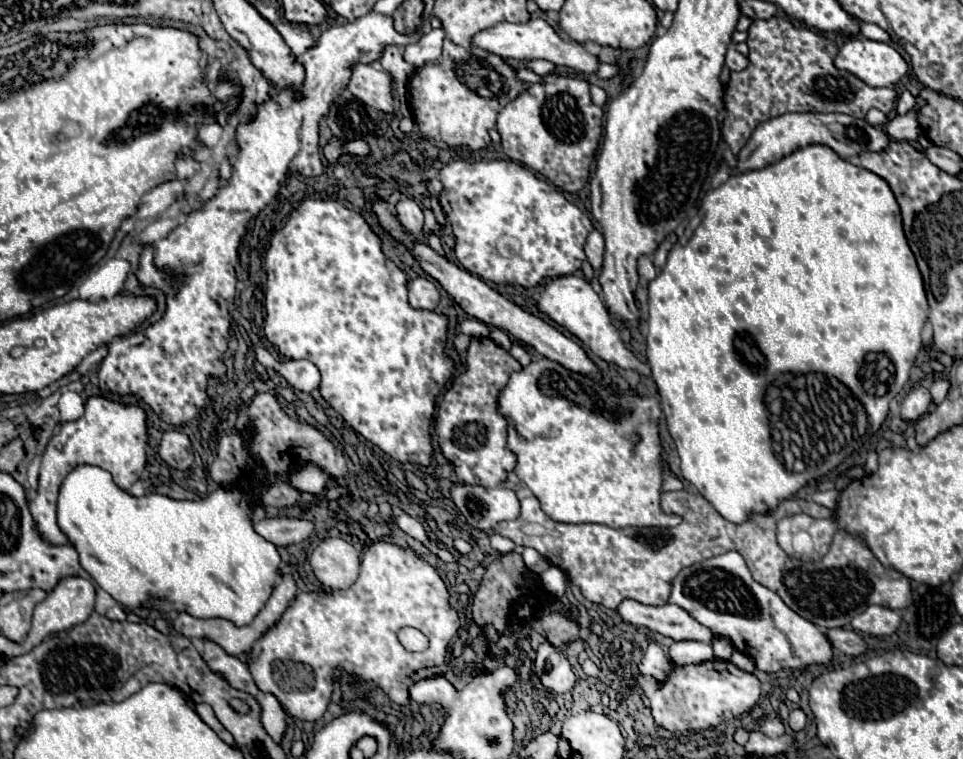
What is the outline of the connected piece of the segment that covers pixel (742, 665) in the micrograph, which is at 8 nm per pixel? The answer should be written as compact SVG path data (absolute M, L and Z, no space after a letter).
M735 651L735 653L733 653L733 663L735 663L739 669L747 671L747 673L753 673L753 669L755 669L753 659L751 659L751 657L747 657L747 655L743 655L743 653L739 653L739 651Z

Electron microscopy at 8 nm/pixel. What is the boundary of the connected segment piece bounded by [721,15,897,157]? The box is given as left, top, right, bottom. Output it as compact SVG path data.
M775 15L771 19L757 19L751 23L749 27L749 65L747 69L739 71L739 73L731 73L731 79L725 87L725 109L727 109L727 117L723 121L723 139L729 143L733 155L737 157L737 153L743 149L743 145L747 145L751 133L755 131L755 127L763 121L769 121L773 117L779 117L787 111L815 111L815 113L845 113L851 117L859 117L865 119L867 111L871 107L883 111L885 115L893 111L895 107L895 89L889 87L869 87L863 81L859 81L855 75L847 73L847 71L839 71L833 65L835 53L837 53L837 45L835 41L807 29L807 27L795 27L789 19Z

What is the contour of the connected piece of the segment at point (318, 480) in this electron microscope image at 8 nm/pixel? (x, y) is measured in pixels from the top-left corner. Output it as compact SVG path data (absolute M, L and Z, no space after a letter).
M303 465L299 467L299 471L295 471L289 481L293 487L297 487L299 491L307 491L307 493L321 493L325 489L325 481L329 479L327 473L323 473L319 467L315 465Z

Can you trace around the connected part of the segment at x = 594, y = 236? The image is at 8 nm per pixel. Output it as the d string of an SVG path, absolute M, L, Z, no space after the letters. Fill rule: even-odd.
M593 231L593 233L587 237L585 253L587 253L587 259L589 259L589 263L593 265L595 273L599 273L599 271L603 269L603 253L605 253L603 235L601 235L599 231Z

